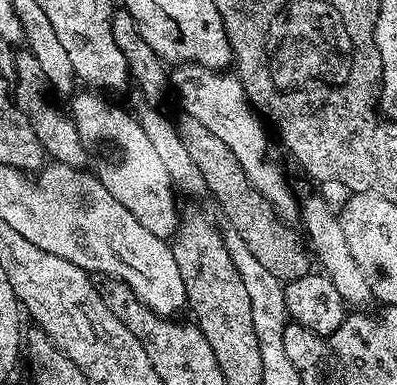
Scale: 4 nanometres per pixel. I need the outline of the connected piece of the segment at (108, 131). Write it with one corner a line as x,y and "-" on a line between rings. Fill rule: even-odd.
75,90
69,96
71,99
70,108
68,107
68,114
80,133
82,143
87,147
93,147
97,142
112,143
120,147
118,161
102,163
96,168
101,183
153,236
165,240
173,238
177,234
180,207
176,205
176,193
167,168
140,127
139,118
131,114
125,106
122,108
109,103
105,99
107,96
97,90
82,90
86,91

